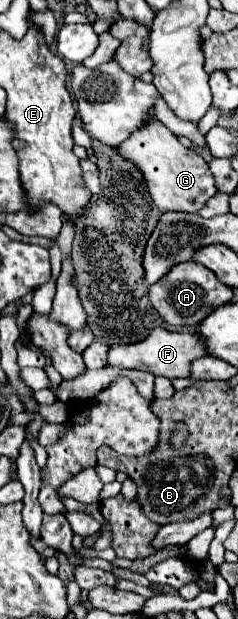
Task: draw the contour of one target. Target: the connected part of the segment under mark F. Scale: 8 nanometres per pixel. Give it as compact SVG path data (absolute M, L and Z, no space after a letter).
M153 329L145 341L133 345L113 345L109 349L109 365L119 365L125 369L141 369L153 375L163 375L167 379L189 377L191 363L207 355L207 349L203 345L205 343L199 333L171 333L165 329Z

